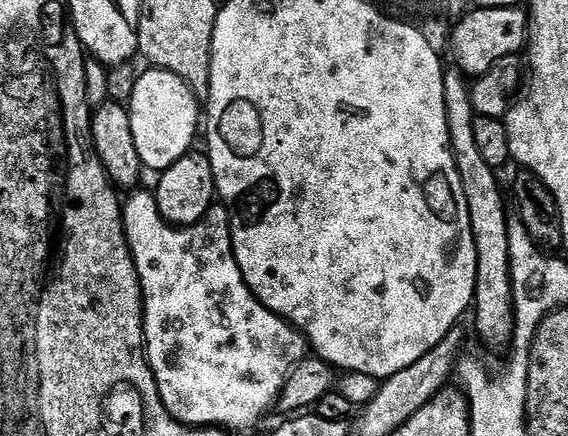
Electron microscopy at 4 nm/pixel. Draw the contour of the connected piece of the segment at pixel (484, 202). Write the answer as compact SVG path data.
M457 68L445 70L445 107L447 108L447 128L449 143L459 168L459 176L465 185L467 208L469 209L470 228L473 229L474 248L478 256L477 292L475 295L475 330L491 346L508 347L516 330L516 312L513 308L512 276L508 260L508 226L510 215L505 215L505 198L501 195L501 186L497 183L498 171L483 160L483 147L475 141L475 115L473 101L469 95L471 89L466 75Z

